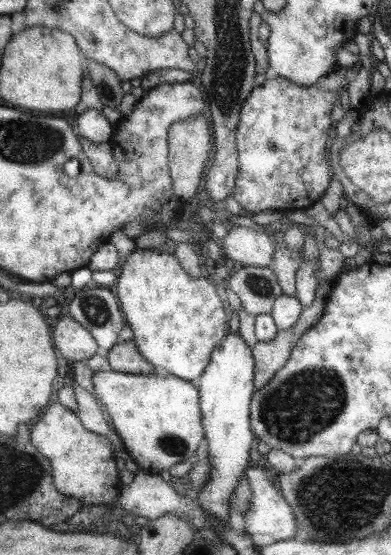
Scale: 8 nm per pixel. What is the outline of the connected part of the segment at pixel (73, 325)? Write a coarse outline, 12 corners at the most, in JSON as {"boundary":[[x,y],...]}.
{"boundary":[[64,316],[53,324],[55,349],[70,364],[97,351],[89,330]]}

